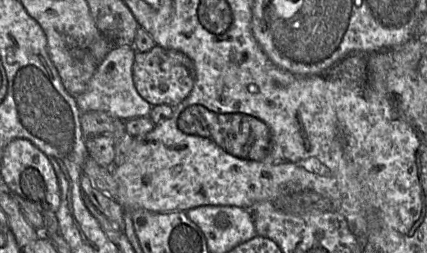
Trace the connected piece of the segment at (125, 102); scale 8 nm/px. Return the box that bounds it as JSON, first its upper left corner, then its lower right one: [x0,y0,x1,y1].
[76,46,152,122]

